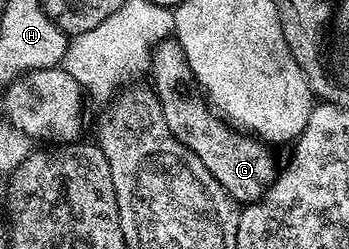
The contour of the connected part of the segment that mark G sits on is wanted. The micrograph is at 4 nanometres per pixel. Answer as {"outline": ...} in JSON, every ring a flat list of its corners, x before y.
{"outline":[[177,39,164,40,153,51,153,76,152,92,164,110,164,122,168,122,168,130,172,130,174,137,196,154,200,162,204,162,204,170,208,170,208,174,224,186,231,200,245,206,261,198,270,189,276,175,276,164,274,168,274,160,270,157,271,149,256,138,240,135,211,111,195,85,194,75,190,73]]}

